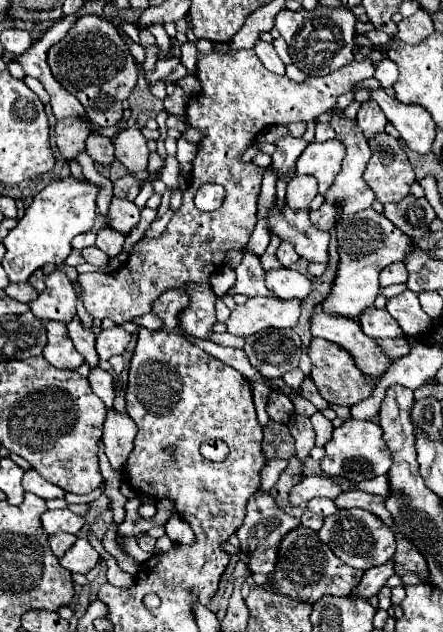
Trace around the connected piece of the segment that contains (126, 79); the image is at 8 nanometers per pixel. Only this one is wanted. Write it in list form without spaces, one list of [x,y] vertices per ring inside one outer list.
[[[80,17],[66,37],[50,47],[48,65],[56,81],[84,105],[92,123],[112,127],[120,121],[122,101],[136,87],[138,65],[112,23],[100,17]]]

